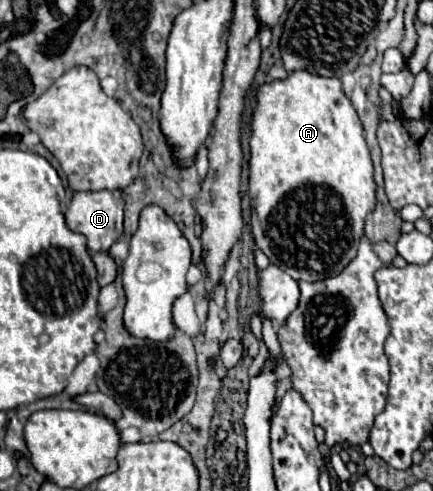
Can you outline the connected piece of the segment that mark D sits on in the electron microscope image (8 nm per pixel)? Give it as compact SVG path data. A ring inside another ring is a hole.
M110 190L76 192L66 210L66 224L88 238L90 252L108 252L122 236L122 206Z

